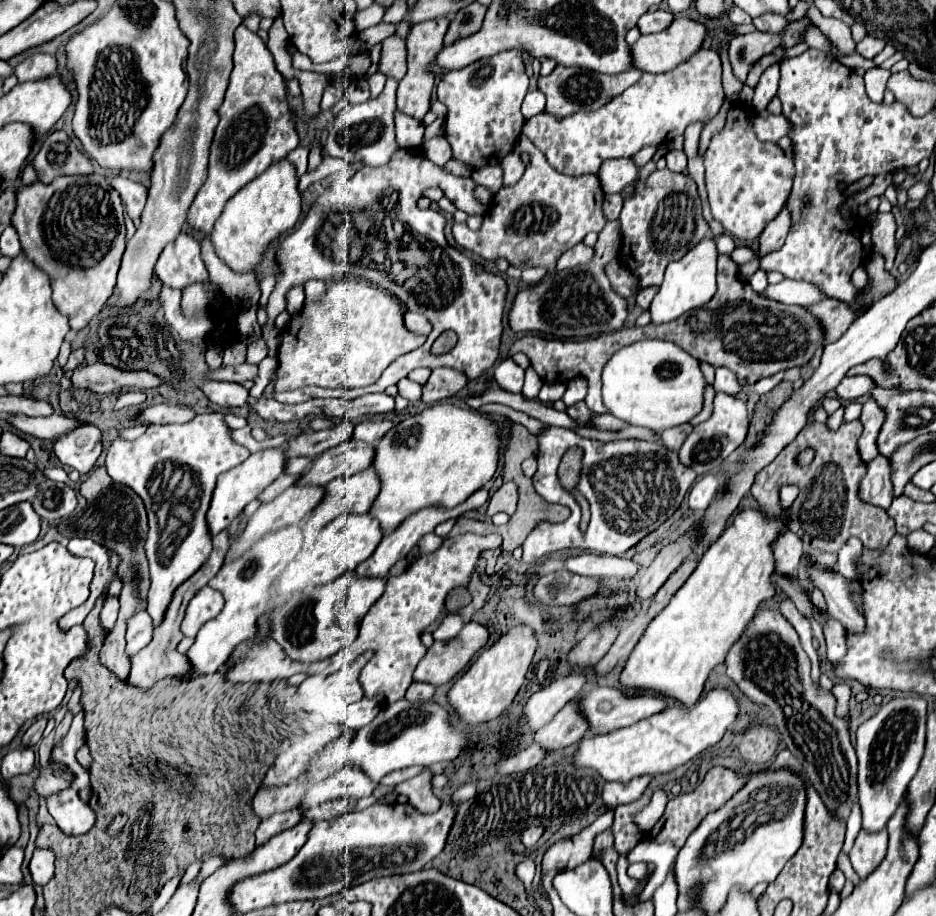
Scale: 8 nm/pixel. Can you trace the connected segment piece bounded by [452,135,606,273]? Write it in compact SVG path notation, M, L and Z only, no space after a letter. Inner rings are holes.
M520 135L516 149L530 155L530 163L522 179L512 187L502 187L494 195L480 231L472 231L466 223L454 223L452 233L460 247L488 261L506 257L518 269L544 267L548 273L554 273L556 261L566 249L582 241L586 233L602 231L606 225L606 217L602 213L604 191L596 175L588 173L586 177L566 177L552 169L544 153L540 153L540 149L536 149L536 145L524 135ZM564 229L572 229L574 233L566 243L560 243L556 235Z

